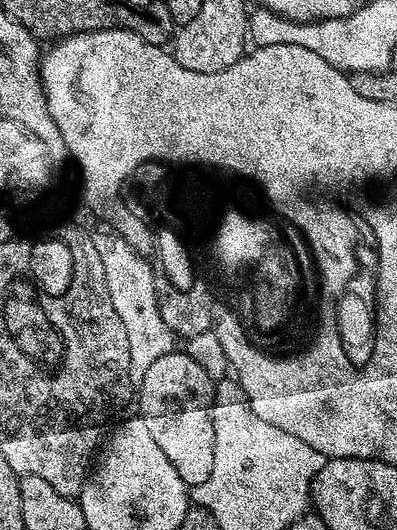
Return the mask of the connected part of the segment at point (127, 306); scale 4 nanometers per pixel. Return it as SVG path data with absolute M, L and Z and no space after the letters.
M111 229L91 232L94 241L94 250L98 257L102 257L102 270L106 272L106 289L110 289L110 302L122 320L126 329L126 337L130 341L130 369L133 380L139 381L158 361L160 357L166 357L166 353L174 350L174 336L170 328L159 312L159 297L155 295L155 279L157 272L152 271L149 260L137 254L122 241L122 237Z

